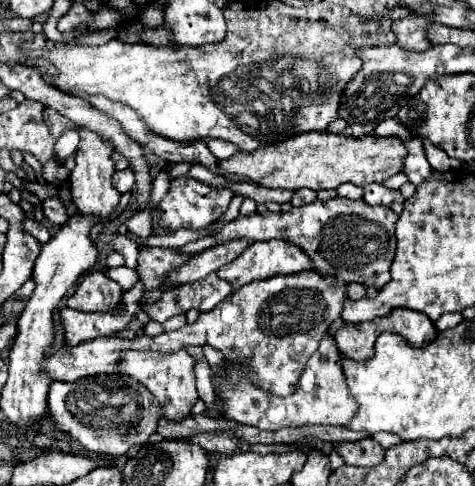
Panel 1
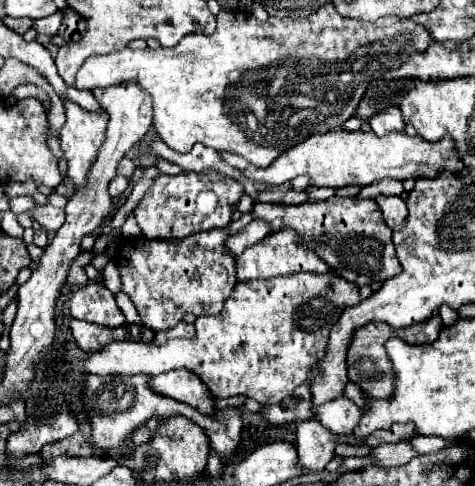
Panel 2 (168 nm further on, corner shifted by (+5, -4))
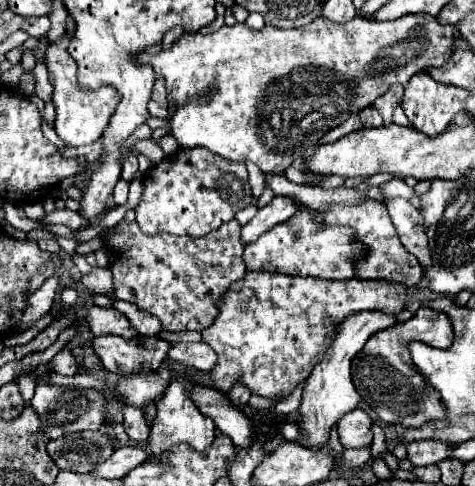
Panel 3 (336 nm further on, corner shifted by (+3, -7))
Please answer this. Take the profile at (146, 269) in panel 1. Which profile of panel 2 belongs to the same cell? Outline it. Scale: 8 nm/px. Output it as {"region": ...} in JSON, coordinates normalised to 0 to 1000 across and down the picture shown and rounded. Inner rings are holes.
{"region":[[[476,469],[404,481],[375,502],[349,494],[261,494],[240,539],[253,551],[257,597],[282,621],[299,667],[320,679],[371,671],[387,646],[459,646],[497,588],[497,535],[472,523]]]}

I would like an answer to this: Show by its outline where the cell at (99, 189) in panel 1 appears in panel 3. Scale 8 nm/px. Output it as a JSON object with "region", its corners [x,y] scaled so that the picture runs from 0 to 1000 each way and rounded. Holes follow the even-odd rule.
{"region":[[[135,68],[118,88],[97,93],[97,134],[105,146],[105,167],[114,175],[109,208],[118,216],[118,274],[131,282],[143,298],[194,298],[206,282],[215,282],[219,261],[227,261],[227,245],[236,241],[236,228],[244,228],[244,212],[253,212],[253,200],[236,179],[211,179],[211,187],[177,187],[164,175],[160,150],[164,134],[143,109],[147,72]]]}

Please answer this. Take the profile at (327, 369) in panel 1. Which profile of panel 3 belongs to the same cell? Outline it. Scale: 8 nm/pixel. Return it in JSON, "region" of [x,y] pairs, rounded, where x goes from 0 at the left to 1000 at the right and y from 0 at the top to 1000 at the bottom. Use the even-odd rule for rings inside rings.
{"region":[[[745,842],[712,866],[712,895],[724,924],[783,916],[783,862],[771,846]]]}

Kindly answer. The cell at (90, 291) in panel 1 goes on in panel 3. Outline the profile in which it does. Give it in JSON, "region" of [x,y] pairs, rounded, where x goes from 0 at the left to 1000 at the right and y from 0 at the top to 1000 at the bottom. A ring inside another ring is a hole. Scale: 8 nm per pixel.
{"region":[[[194,632],[181,648],[181,660],[189,669],[189,681],[211,693],[211,689],[253,689],[261,698],[278,698],[278,693],[291,693],[295,685],[274,669],[274,660],[253,644],[244,640],[240,632],[236,636],[215,636],[215,632]]]}

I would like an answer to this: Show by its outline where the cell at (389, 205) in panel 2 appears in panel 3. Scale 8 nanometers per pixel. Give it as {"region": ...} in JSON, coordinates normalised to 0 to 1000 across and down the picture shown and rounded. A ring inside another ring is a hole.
{"region":[[[829,405],[829,409],[813,414],[813,426],[821,434],[825,459],[838,475],[846,504],[867,525],[880,529],[888,549],[901,549],[901,541],[909,541],[909,529],[905,529],[905,512],[901,512],[893,455],[884,451],[884,434],[863,414],[855,414],[846,405]]]}

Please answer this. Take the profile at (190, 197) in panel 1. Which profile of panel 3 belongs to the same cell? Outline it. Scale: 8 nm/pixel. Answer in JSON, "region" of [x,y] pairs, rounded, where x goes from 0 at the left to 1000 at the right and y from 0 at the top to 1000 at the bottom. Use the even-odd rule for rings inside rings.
{"region":[[[379,307],[320,340],[303,364],[303,397],[286,426],[286,455],[307,484],[358,479],[425,488],[493,451],[497,430],[514,430],[531,414],[522,352],[514,335],[467,327],[438,307]]]}

